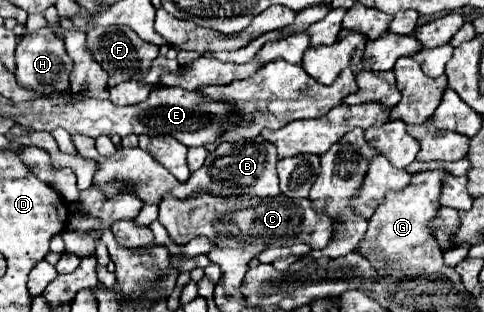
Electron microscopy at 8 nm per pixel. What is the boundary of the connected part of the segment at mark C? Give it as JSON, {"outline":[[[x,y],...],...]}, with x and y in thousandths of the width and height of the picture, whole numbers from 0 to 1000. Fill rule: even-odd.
{"outline":[[[403,622],[390,628],[382,641],[366,641],[362,628],[337,628],[333,654],[329,654],[329,712],[345,731],[349,756],[366,776],[366,782],[382,782],[390,776],[399,756],[428,756],[436,776],[444,776],[457,795],[494,795],[519,776],[543,776],[543,782],[560,782],[560,788],[601,788],[601,782],[618,782],[630,776],[638,782],[647,801],[663,801],[671,795],[684,769],[688,769],[688,705],[680,692],[671,692],[671,679],[655,679],[643,654],[638,635],[622,635],[622,641],[597,641],[593,628],[568,628],[568,635],[457,635],[457,628],[436,628],[436,622]]]}

